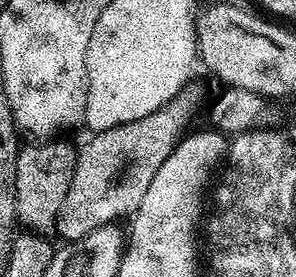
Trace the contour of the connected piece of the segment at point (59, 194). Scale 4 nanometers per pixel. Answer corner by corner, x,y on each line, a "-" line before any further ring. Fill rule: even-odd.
32,141
21,146
16,154
16,218
21,228
45,237
56,231
56,222
62,213
70,181
74,181
77,148
60,141

